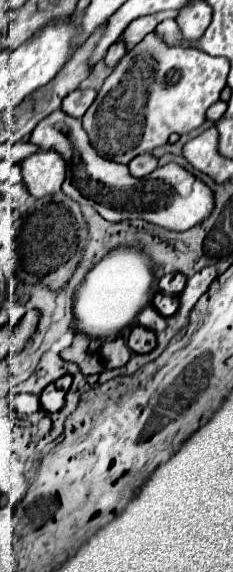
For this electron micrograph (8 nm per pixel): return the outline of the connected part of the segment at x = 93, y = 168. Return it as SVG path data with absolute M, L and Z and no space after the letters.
M56 110L50 116L46 116L34 128L30 142L38 144L40 150L60 152L68 168L62 184L62 192L72 200L76 200L80 206L94 208L102 218L110 222L140 218L150 224L162 226L166 230L182 232L200 224L200 220L204 220L214 208L212 190L174 162L156 168L152 174L144 178L134 178L130 176L124 164L116 164L100 158L98 152L94 152L94 148L90 146L82 122L64 114L62 110Z

